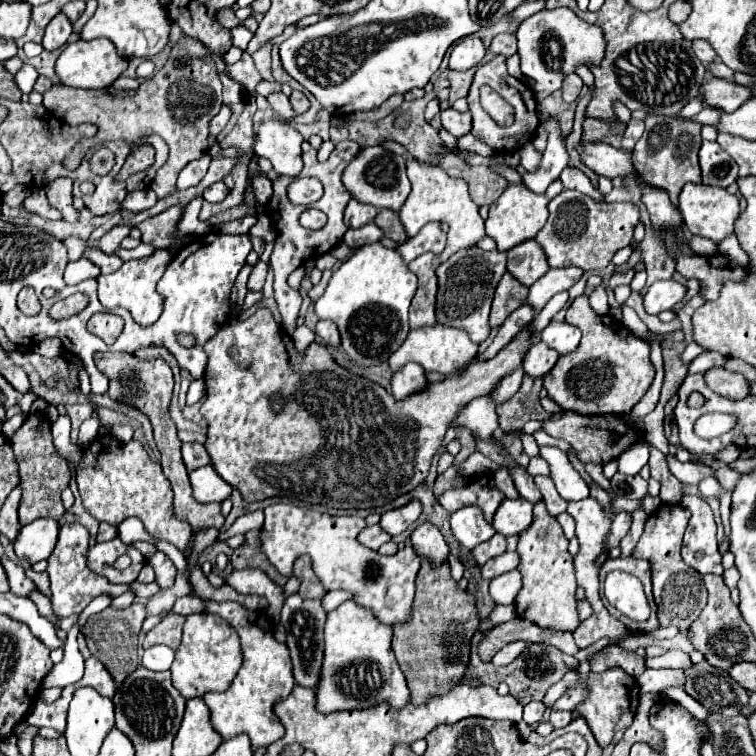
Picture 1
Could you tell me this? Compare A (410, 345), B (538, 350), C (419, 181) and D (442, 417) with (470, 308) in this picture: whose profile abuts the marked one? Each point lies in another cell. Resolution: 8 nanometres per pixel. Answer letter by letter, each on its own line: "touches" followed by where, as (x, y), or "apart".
A: touches (459, 329)
B: apart
C: touches (455, 253)
D: apart

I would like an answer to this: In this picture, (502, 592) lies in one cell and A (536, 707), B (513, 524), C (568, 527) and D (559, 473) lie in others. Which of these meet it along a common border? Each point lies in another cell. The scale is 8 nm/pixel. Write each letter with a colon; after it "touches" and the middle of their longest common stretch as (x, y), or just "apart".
A: apart
B: apart
C: apart
D: apart

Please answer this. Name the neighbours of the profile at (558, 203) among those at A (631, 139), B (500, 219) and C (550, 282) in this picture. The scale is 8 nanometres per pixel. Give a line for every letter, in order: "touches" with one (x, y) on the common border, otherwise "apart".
A: apart
B: touches (546, 220)
C: touches (568, 265)

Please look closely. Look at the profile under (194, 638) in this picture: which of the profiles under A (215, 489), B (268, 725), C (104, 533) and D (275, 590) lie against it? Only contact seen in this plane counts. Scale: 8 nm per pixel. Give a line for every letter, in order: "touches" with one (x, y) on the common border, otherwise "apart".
A: apart
B: touches (240, 649)
C: apart
D: apart

